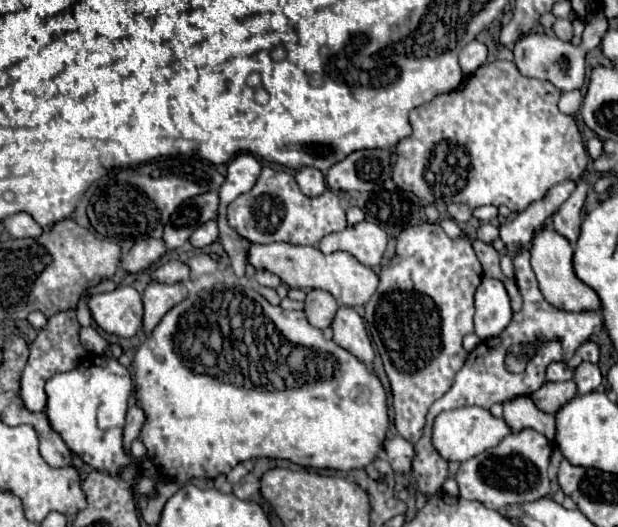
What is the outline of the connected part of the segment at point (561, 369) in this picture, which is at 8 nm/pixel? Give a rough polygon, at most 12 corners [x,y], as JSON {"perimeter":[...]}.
{"perimeter":[[556,361],[546,369],[546,381],[568,381],[574,371]]}

